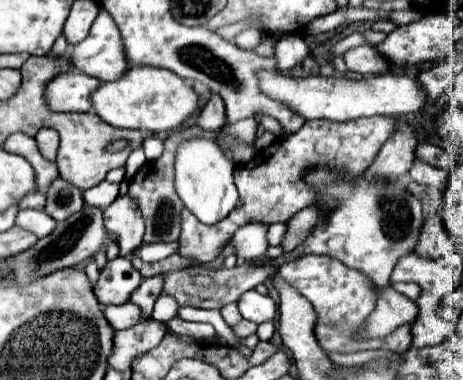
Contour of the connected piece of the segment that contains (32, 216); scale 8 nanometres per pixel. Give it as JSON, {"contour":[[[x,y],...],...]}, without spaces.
{"contour":[[[20,209],[16,215],[16,225],[20,229],[26,229],[30,233],[34,233],[36,237],[46,237],[48,233],[52,233],[56,221],[52,217],[48,217],[44,211],[38,209]]]}

